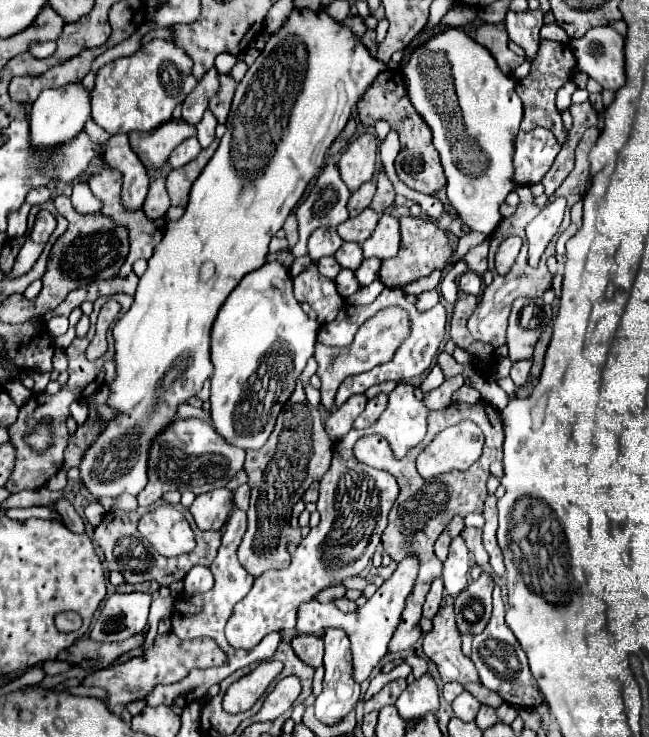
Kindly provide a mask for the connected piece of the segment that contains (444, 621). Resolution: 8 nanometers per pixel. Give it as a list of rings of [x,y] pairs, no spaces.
[[[442,606],[438,610],[438,614],[434,616],[434,628],[432,628],[432,632],[428,632],[424,636],[424,644],[422,646],[424,646],[424,654],[438,666],[442,682],[460,682],[466,692],[470,692],[476,700],[480,700],[482,704],[488,704],[492,708],[498,708],[504,702],[498,694],[490,692],[478,680],[478,672],[474,668],[474,662],[468,656],[462,654],[462,650],[460,650],[460,632],[458,632],[456,622],[454,622],[454,608],[452,606]]]

